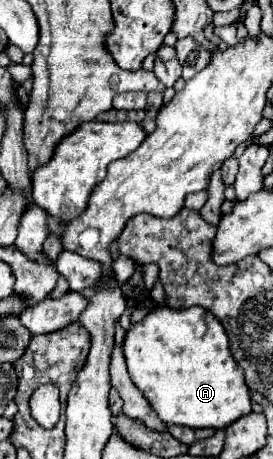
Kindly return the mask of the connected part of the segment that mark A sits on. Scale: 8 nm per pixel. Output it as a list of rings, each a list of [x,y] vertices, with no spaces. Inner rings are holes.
[[[154,308],[142,322],[132,324],[124,338],[124,356],[132,382],[142,390],[152,410],[160,414],[164,424],[188,426],[188,428],[226,428],[234,420],[252,412],[250,390],[244,382],[240,366],[234,362],[228,336],[220,320],[206,308]]]

